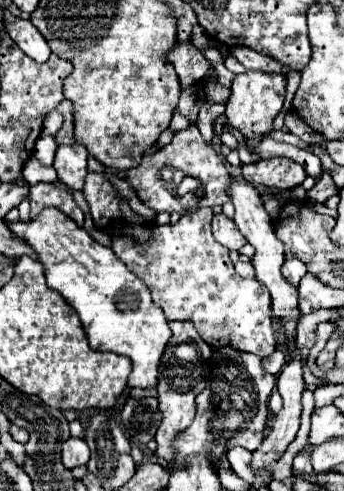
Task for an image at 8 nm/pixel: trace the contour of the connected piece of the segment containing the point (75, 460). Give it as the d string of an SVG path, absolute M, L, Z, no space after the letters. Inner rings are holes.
M70 437L62 443L62 463L66 469L86 465L88 459L90 459L90 449L84 439Z

